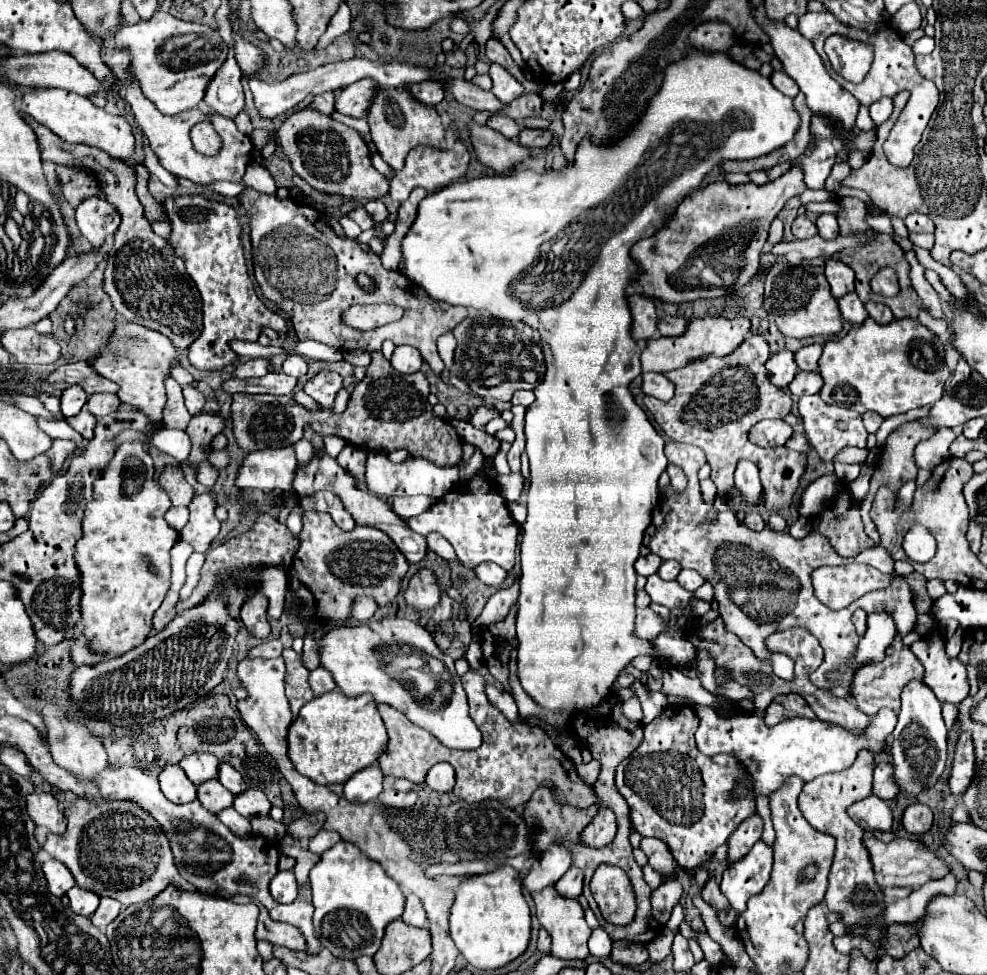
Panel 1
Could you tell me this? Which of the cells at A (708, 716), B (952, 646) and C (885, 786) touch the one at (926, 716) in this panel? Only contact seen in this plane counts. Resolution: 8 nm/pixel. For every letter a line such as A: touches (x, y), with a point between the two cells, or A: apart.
A: touches (895, 725)
B: apart
C: touches (894, 775)

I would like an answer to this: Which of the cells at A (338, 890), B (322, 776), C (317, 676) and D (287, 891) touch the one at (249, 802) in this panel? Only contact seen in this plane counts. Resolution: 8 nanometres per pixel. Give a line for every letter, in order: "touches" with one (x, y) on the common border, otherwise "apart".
A: apart
B: apart
C: apart
D: apart

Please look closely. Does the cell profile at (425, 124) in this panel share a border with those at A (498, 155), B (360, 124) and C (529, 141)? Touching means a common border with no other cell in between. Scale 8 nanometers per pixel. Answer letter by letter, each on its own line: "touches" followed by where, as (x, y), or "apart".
A: apart
B: touches (369, 127)
C: apart

